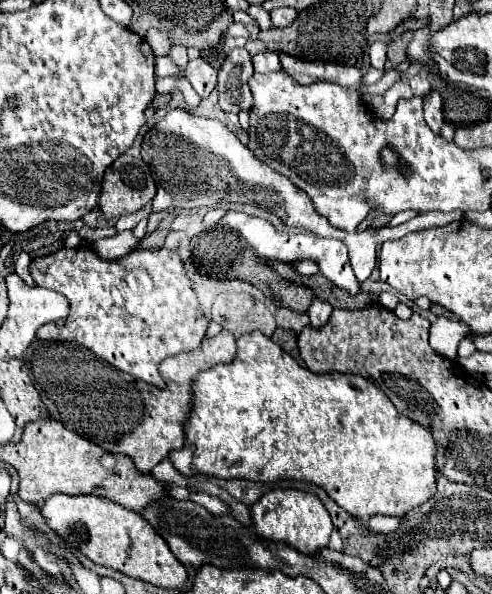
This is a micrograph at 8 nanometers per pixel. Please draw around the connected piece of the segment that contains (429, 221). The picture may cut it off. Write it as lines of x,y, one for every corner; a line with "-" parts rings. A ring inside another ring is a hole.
427,211
423,215
417,215
411,221
417,221
417,231
427,229
427,227
437,227
437,225
447,225
451,221
463,219
461,211
451,211
451,213
439,213
439,211

